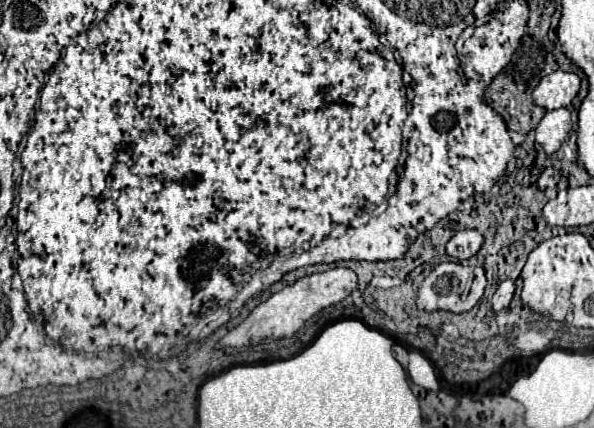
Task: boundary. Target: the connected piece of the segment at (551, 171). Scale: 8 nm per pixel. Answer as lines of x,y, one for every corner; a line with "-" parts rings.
545,168
545,170
541,172
539,180
537,180
537,186
539,186
539,190
555,188
555,186
557,186
557,182
559,182
559,178
561,178
559,170
555,170
555,168

